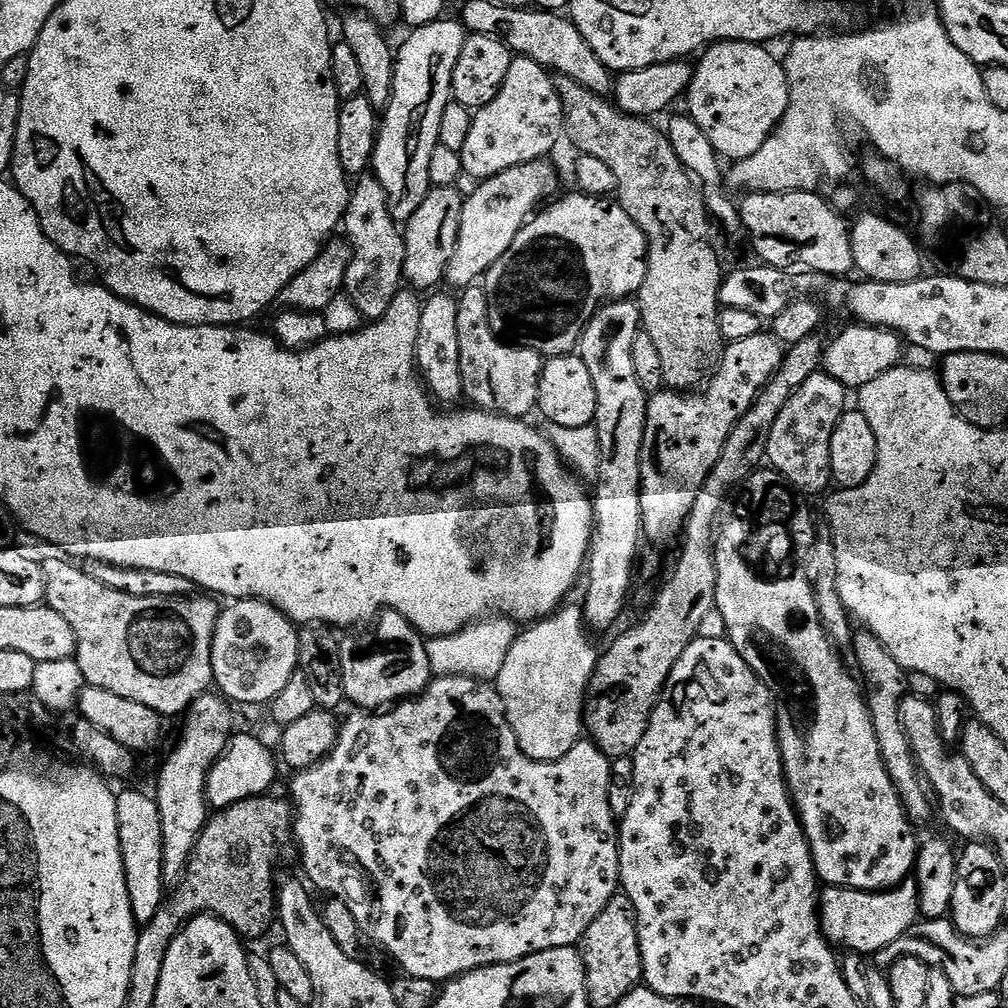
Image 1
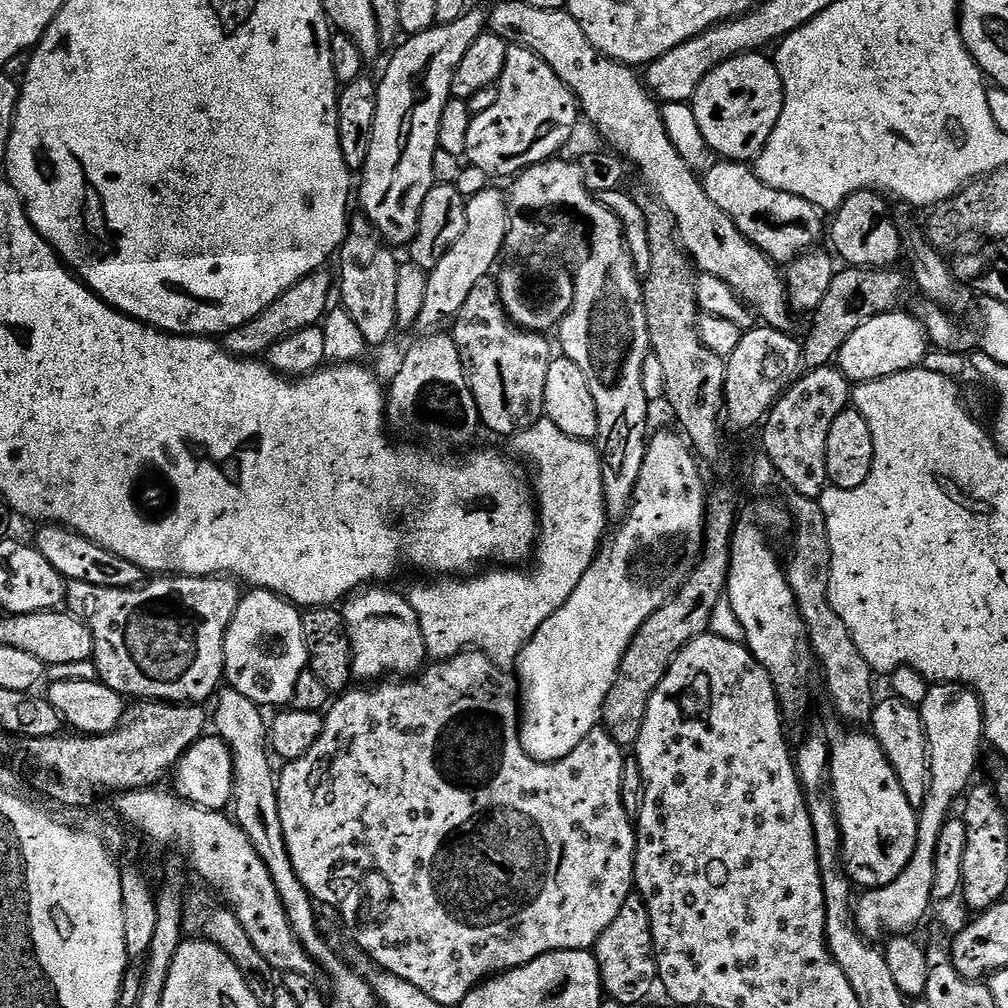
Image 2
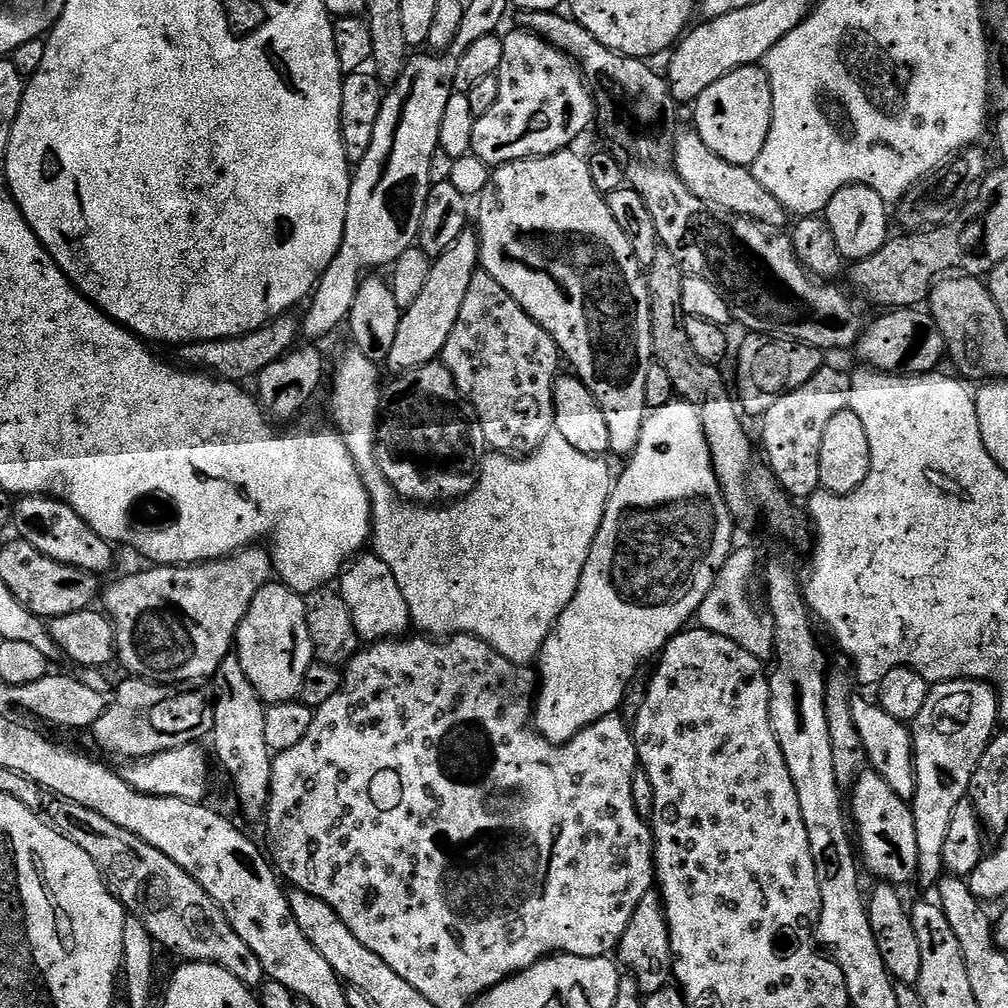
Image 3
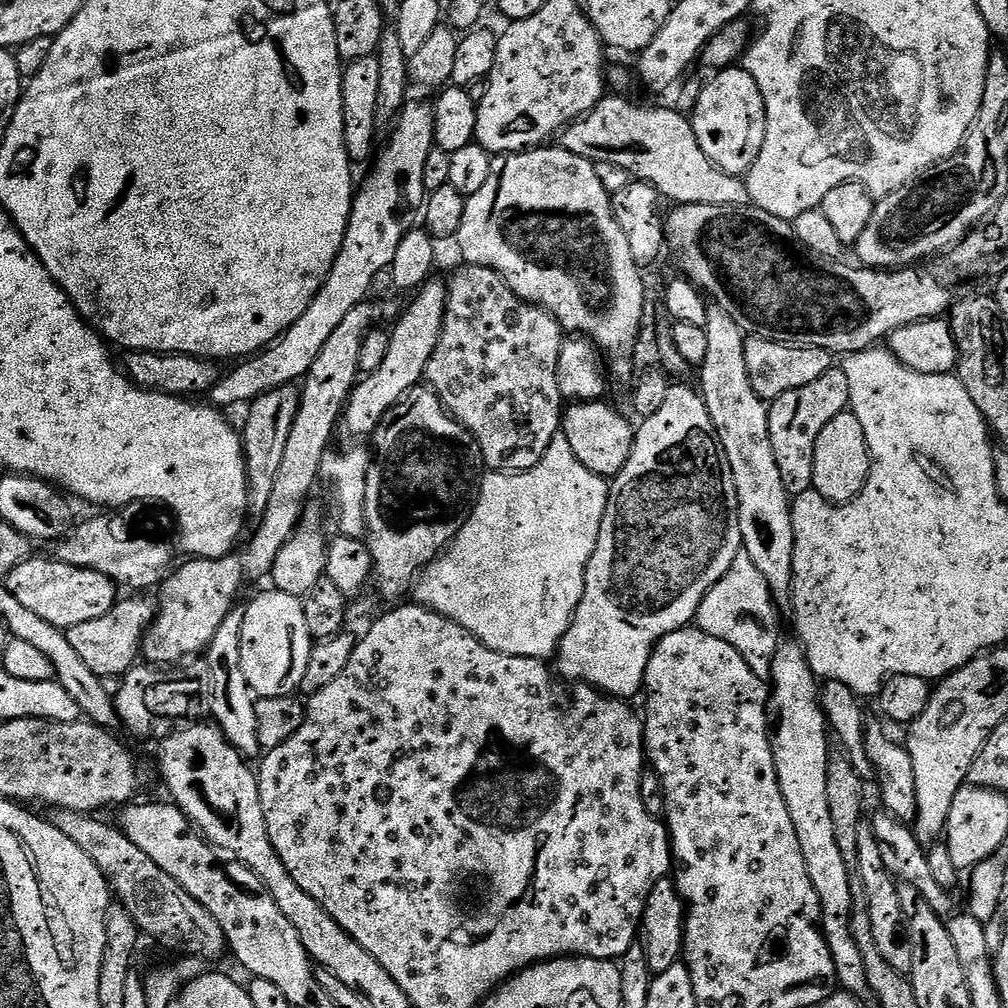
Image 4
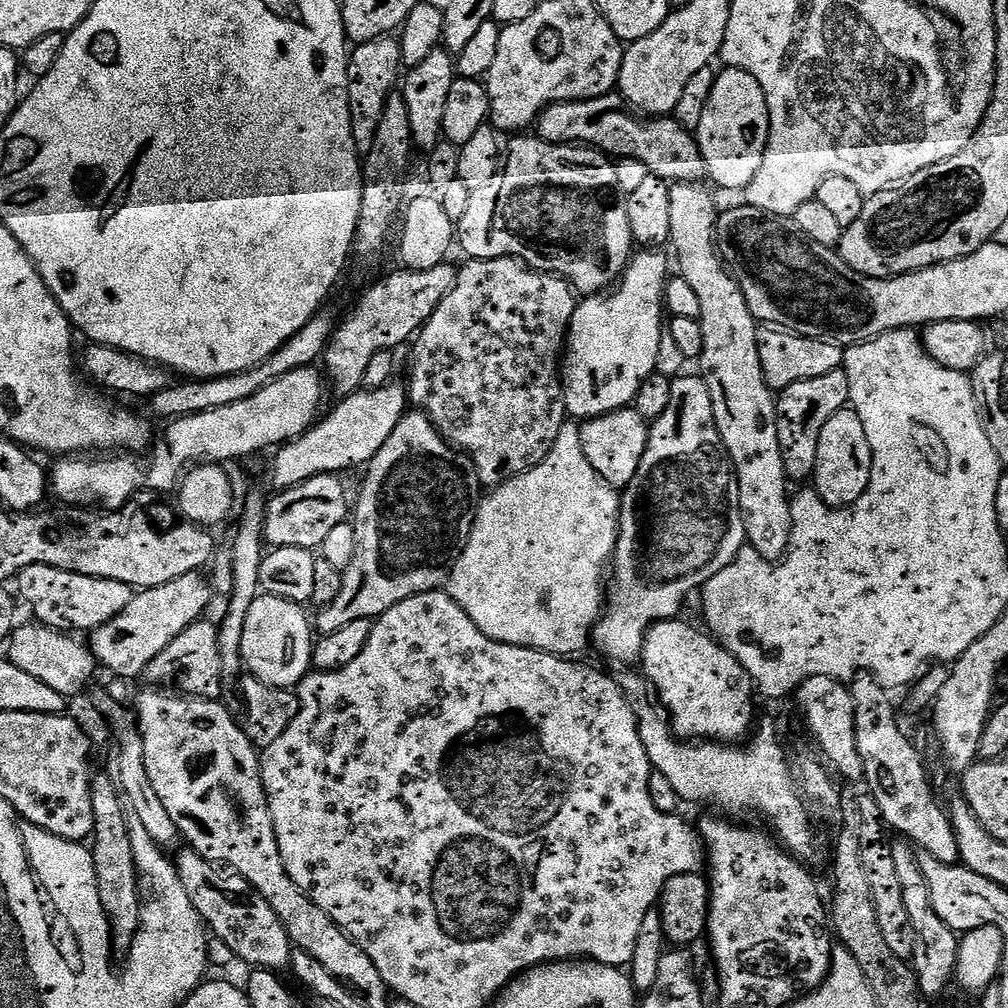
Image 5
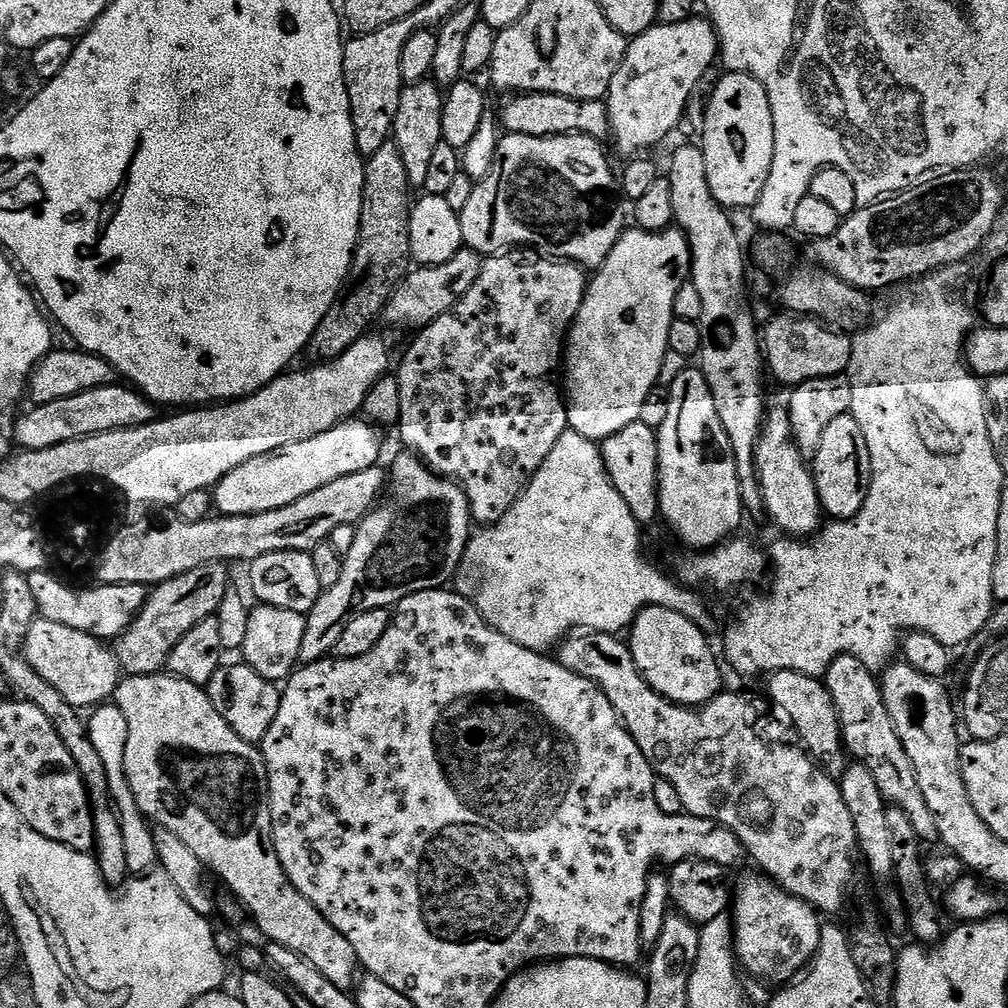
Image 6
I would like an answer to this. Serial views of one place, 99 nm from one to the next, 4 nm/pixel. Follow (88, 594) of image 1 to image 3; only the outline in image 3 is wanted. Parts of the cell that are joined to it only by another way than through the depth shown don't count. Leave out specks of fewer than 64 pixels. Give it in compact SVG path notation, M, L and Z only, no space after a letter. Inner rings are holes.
M249 546L231 556L209 560L202 564L183 566L152 566L149 572L124 576L117 584L103 589L103 611L116 629L116 660L129 677L153 684L188 686L191 680L215 677L218 666L234 648L236 631L254 602L254 594L262 590L274 576L272 553L264 546Z

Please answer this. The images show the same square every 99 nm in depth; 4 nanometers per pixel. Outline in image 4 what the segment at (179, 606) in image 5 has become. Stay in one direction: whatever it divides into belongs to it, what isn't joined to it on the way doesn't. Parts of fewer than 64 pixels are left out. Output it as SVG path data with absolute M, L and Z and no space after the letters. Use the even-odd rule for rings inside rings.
M121 599L102 618L82 622L82 626L67 629L68 641L82 657L82 662L102 678L117 676L123 678L129 670L138 664L145 635L152 626L154 604L148 600Z

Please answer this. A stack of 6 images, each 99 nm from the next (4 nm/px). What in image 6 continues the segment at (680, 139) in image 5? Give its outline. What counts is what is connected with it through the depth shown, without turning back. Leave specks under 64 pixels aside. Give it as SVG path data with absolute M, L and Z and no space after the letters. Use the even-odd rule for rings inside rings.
M521 92L507 97L500 108L500 124L505 133L527 136L567 136L579 134L603 141L609 135L608 106L604 100L579 100L549 92Z

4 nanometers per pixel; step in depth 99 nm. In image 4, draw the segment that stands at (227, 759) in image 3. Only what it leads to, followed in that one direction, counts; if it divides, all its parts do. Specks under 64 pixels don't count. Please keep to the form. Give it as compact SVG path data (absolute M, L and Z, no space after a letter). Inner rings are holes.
M233 610L226 614L226 622L218 626L214 638L206 653L208 668L212 671L212 712L216 715L215 723L224 731L224 737L240 751L245 758L259 757L262 749L258 742L258 710L256 709L257 694L246 682L246 670L242 670L242 626L244 625L243 611Z

